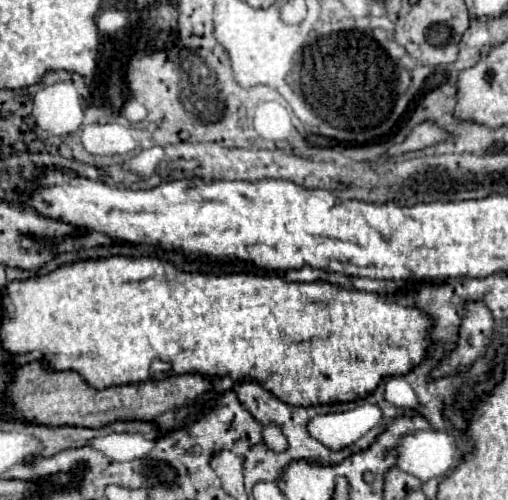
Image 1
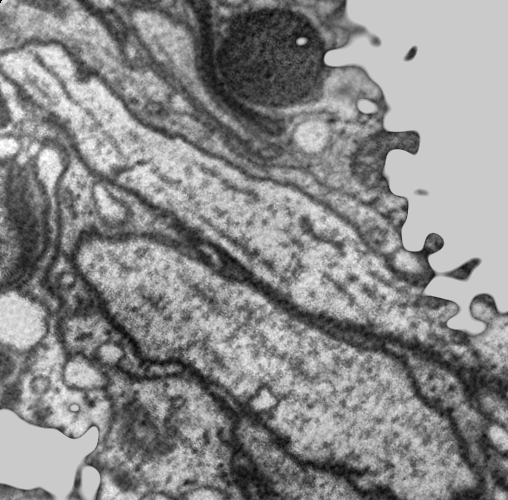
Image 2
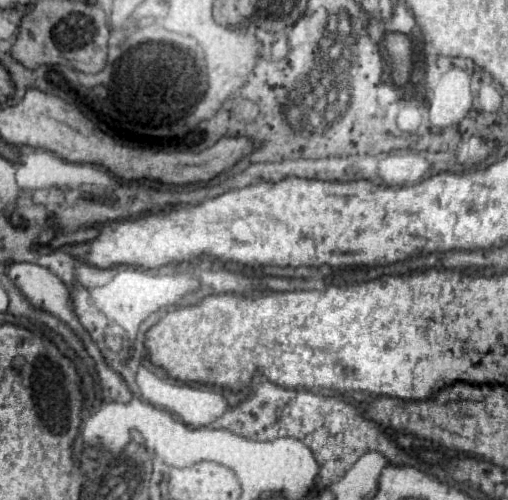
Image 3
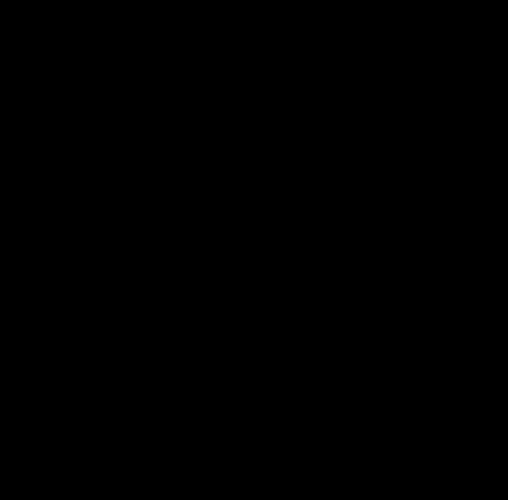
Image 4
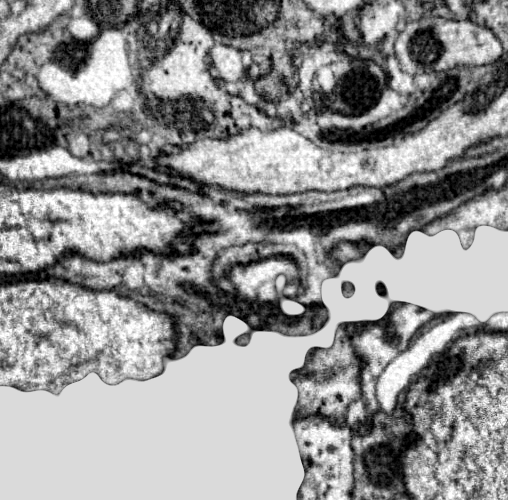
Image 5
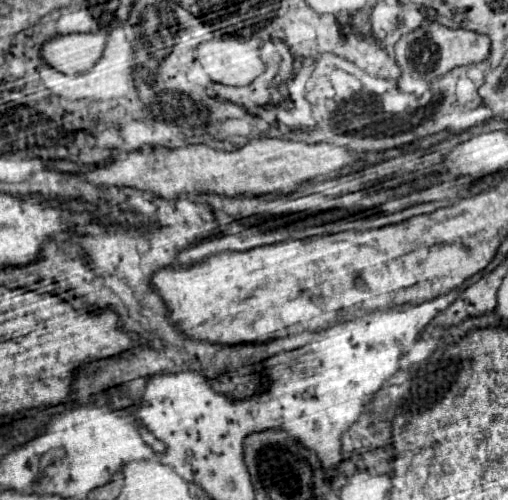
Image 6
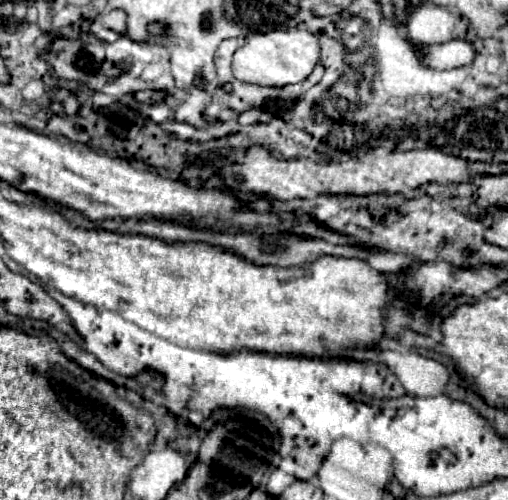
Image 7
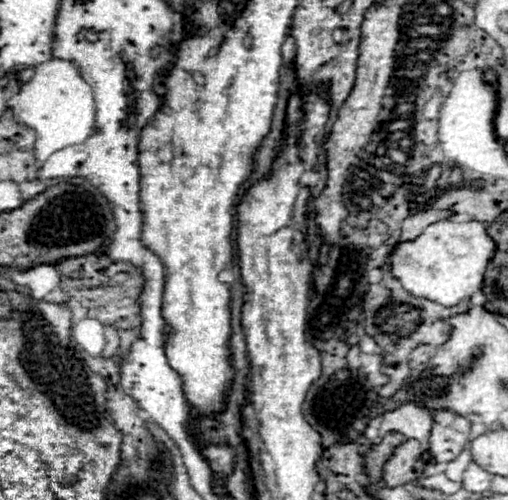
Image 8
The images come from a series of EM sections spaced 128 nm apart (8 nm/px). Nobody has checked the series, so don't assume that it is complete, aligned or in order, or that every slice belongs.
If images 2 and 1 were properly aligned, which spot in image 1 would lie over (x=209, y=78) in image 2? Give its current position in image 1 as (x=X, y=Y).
(x=390, y=136)

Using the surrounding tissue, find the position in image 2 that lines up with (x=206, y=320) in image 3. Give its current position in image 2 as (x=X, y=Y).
(x=174, y=280)

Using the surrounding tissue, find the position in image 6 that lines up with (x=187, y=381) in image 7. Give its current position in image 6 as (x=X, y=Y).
(x=320, y=381)

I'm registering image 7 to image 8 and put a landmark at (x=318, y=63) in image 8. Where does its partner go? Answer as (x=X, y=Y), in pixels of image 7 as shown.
(x=449, y=221)

